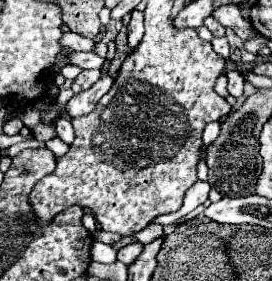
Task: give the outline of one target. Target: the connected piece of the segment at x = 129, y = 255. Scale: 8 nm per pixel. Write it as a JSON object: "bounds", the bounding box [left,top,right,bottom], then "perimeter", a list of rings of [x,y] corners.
{"bounds":[118,242,142,264],"perimeter":[[[140,242],[126,244],[124,248],[118,250],[118,260],[124,262],[124,264],[132,264],[140,252],[142,252],[142,244],[140,244]]]}

